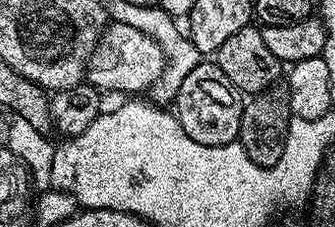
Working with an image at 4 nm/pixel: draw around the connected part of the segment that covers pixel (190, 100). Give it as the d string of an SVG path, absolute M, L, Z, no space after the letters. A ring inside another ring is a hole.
M201 60L182 80L182 88L178 88L174 103L176 119L186 128L186 136L190 140L198 140L198 144L210 144L221 146L237 141L240 136L240 121L244 111L242 95L236 86L222 72L222 68L216 66L215 61Z

